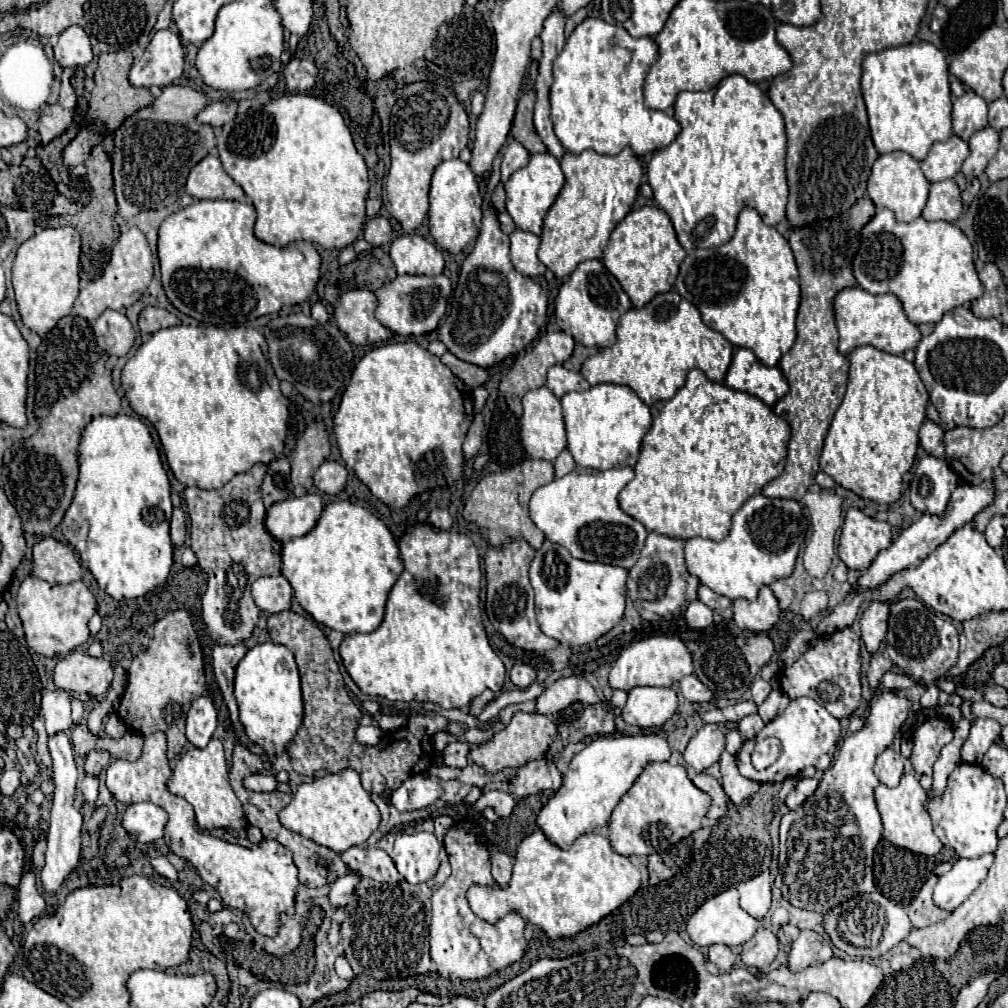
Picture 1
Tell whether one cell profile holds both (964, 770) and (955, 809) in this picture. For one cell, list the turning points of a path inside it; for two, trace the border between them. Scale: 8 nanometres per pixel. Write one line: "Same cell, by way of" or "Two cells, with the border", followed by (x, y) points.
Same cell, by way of (965, 790)

